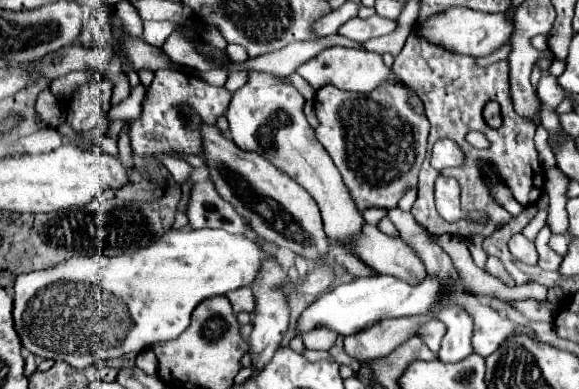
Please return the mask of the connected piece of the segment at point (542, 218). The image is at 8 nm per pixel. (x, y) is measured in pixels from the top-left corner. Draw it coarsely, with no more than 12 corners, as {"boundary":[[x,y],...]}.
{"boundary":[[546,210],[522,230],[528,240],[534,240],[546,222]]}

